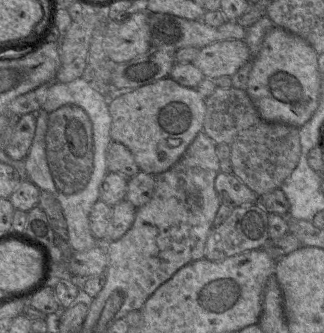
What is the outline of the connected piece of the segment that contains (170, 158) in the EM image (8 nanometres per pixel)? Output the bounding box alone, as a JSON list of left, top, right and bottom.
[108,76,205,175]

